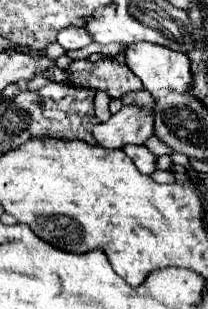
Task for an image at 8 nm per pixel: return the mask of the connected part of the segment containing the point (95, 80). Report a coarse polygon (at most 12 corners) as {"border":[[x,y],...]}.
{"border":[[110,59],[74,61],[70,81],[112,99],[142,89],[140,79]]}

